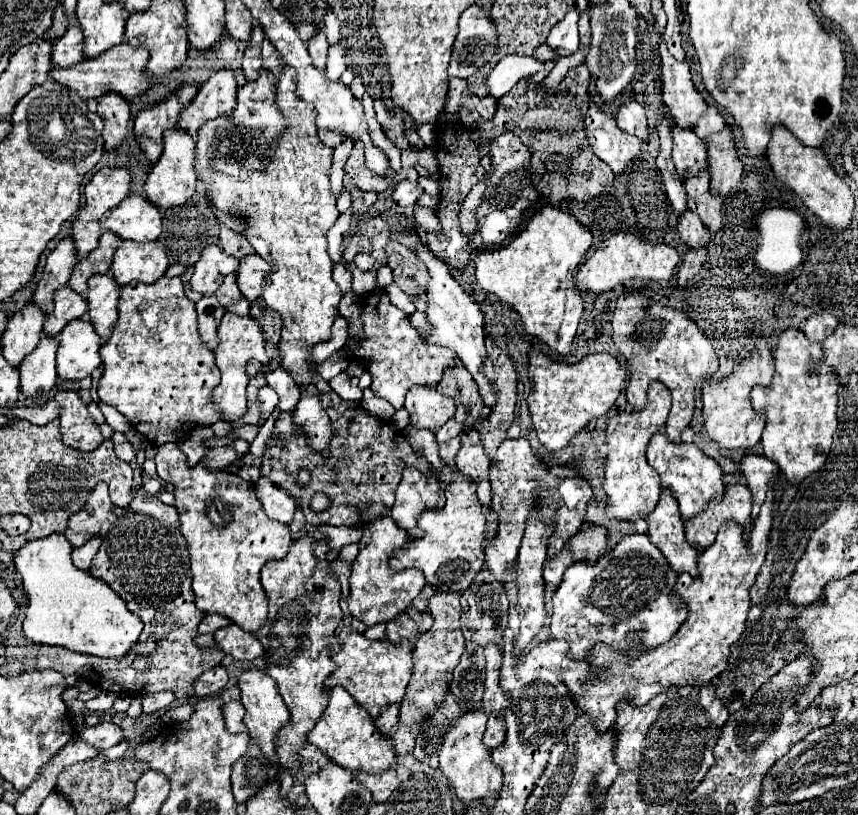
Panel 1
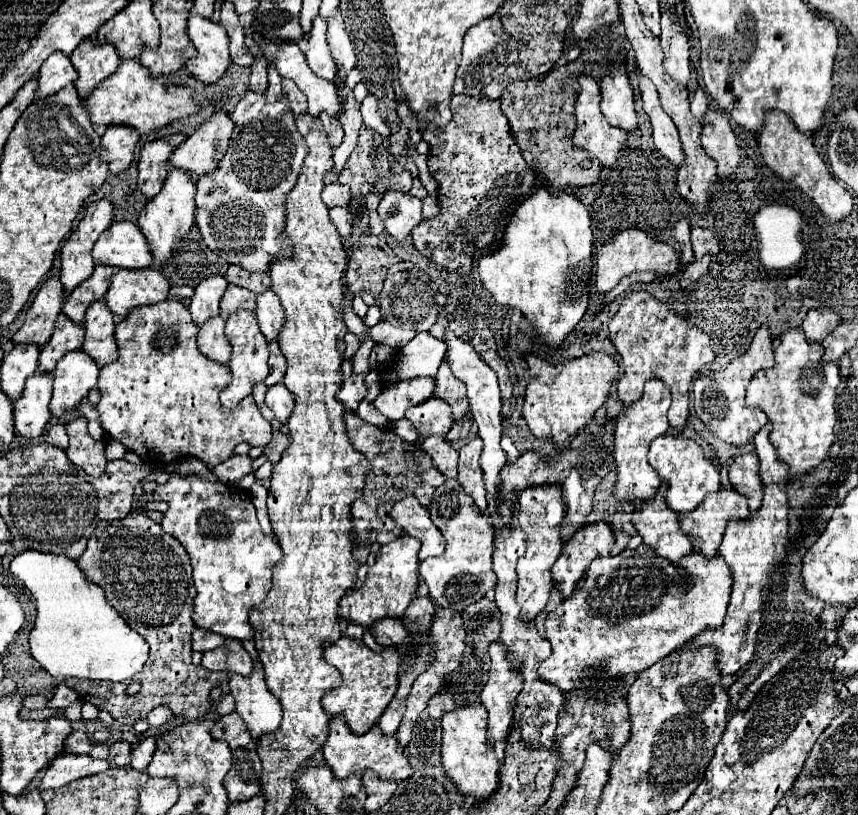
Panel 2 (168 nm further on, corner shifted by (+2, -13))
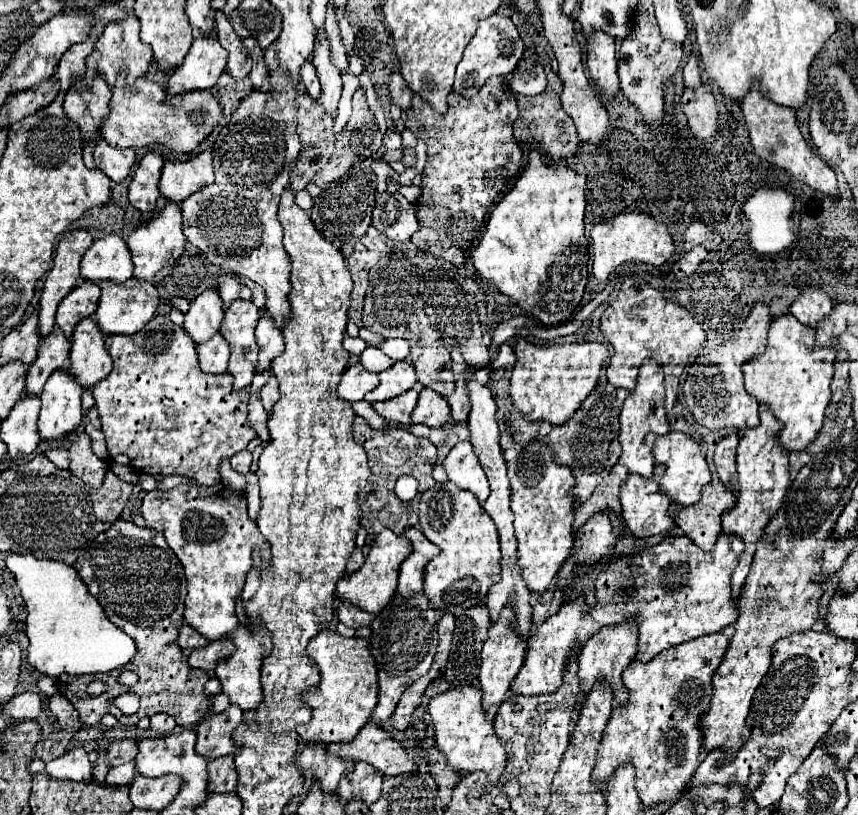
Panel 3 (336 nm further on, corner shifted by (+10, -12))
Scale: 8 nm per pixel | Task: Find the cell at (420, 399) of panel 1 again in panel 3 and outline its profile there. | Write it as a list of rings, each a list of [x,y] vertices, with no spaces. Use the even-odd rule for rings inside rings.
[[[423,388],[419,392],[417,406],[411,414],[411,422],[415,424],[427,424],[429,428],[439,428],[449,420],[449,404],[447,400],[437,394],[435,390]]]

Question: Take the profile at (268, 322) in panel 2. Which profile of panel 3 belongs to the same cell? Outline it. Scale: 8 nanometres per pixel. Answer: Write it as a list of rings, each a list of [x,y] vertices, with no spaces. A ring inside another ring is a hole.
[[[263,310],[259,324],[255,328],[257,344],[259,344],[259,366],[257,370],[267,370],[271,366],[271,360],[283,352],[283,334],[281,328],[275,326],[275,320]]]

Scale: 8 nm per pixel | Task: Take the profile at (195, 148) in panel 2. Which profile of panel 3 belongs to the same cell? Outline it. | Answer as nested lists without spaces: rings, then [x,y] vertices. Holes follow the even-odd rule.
[[[203,150],[191,160],[167,160],[163,166],[159,190],[165,198],[181,202],[187,194],[201,190],[215,180],[211,150]]]

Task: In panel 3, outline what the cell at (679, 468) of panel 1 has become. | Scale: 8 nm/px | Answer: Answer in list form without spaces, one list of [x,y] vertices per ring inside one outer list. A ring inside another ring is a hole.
[[[667,432],[663,436],[647,434],[645,444],[653,450],[655,464],[665,466],[665,474],[659,482],[659,488],[663,490],[663,494],[667,494],[673,502],[677,502],[681,506],[689,506],[689,504],[699,502],[701,488],[705,484],[709,484],[709,480],[711,480],[711,472],[709,472],[705,456],[701,454],[699,444],[689,434],[683,434],[683,432]]]

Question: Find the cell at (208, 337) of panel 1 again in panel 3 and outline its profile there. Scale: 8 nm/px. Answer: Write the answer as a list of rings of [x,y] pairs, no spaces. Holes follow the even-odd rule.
[[[217,332],[213,338],[197,346],[199,354],[199,364],[203,372],[211,374],[221,374],[227,372],[227,362],[229,362],[229,344],[227,340]]]

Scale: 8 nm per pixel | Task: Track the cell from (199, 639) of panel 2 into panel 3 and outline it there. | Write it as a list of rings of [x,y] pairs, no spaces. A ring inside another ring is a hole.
[[[185,624],[185,626],[181,626],[181,630],[179,630],[177,642],[179,642],[179,646],[181,646],[183,650],[195,650],[195,648],[199,648],[199,646],[207,646],[209,640],[203,638],[195,628],[191,628],[189,624]]]

